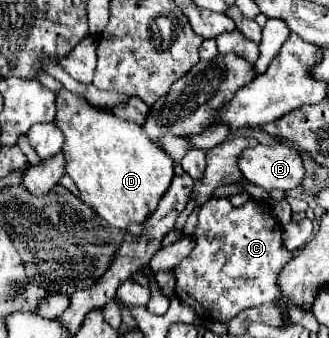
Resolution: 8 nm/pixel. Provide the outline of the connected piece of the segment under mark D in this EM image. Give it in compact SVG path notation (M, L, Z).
M65 88L57 94L55 124L65 134L65 144L63 144L63 152L67 156L65 170L77 184L81 192L81 200L87 206L95 208L95 212L107 224L117 226L123 232L127 232L131 224L143 224L155 212L159 198L163 198L163 194L167 192L167 186L171 184L173 160L147 138L147 134L141 130L139 124L125 122L107 110L91 106L87 100L83 100L77 94L71 94Z

